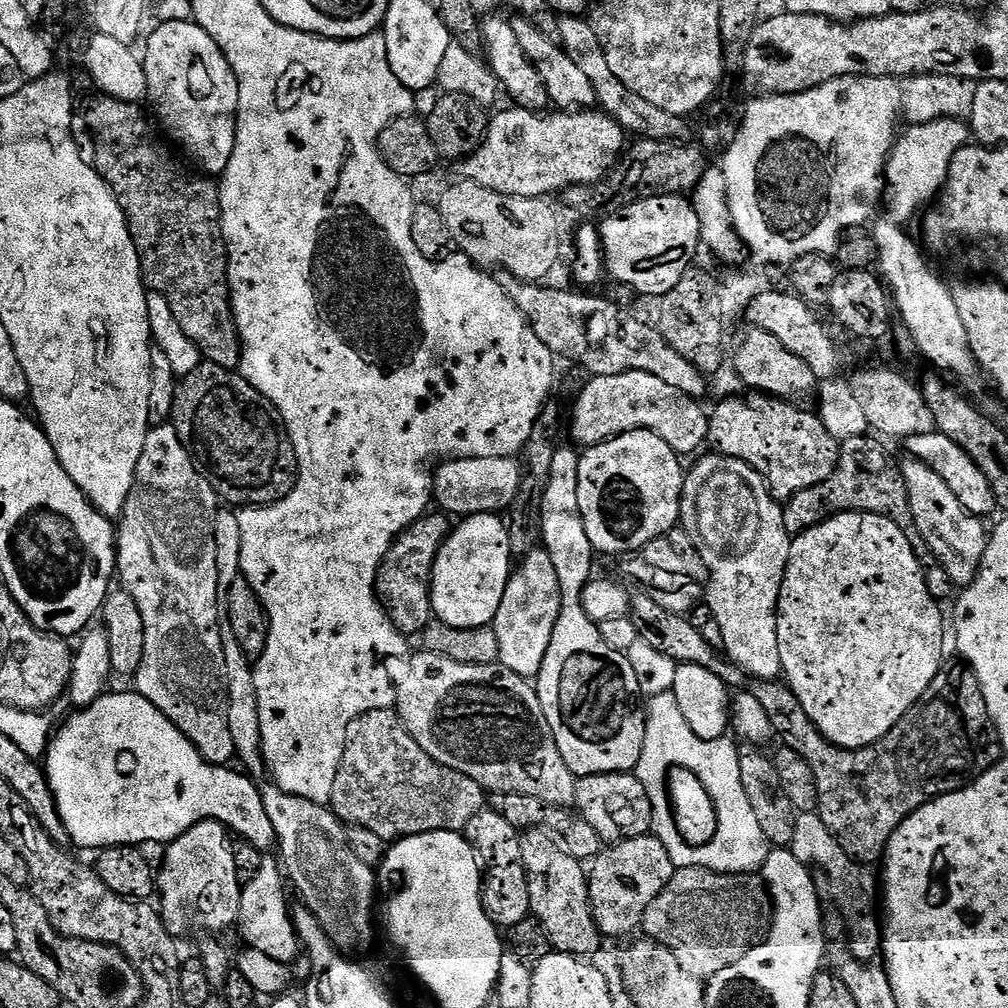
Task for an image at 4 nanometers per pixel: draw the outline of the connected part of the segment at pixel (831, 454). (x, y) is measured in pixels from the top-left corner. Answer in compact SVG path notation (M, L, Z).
M744 394L724 400L716 409L711 409L708 422L707 443L713 444L715 451L722 456L733 456L746 462L764 477L773 497L777 501L787 502L795 492L806 490L834 474L840 460L841 445L831 436L826 426L813 411L803 412L803 407L792 402L777 400L767 394Z

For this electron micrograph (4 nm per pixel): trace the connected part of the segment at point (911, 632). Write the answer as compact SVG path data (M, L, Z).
M843 512L837 516L832 516L826 522L822 522L818 526L814 526L810 530L799 533L792 540L790 546L790 554L788 555L788 564L784 568L784 581L780 587L780 600L776 603L776 629L778 630L778 658L780 659L780 671L783 679L786 681L787 687L791 688L792 693L798 698L798 702L802 706L802 710L806 710L806 714L810 718L810 722L814 722L814 726L831 742L837 744L839 748L865 748L871 744L877 744L882 737L902 719L912 707L922 698L922 694L926 694L926 690L934 682L936 675L945 667L944 661L944 616L940 613L941 605L933 598L928 589L928 577L926 568L920 565L920 560L916 557L916 552L912 549L912 544L908 541L908 536L902 529L896 525L897 521L891 516L879 516L873 512Z

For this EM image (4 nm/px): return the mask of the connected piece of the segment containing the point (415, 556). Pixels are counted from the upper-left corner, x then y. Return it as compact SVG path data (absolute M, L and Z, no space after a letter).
M425 515L412 527L405 528L396 537L396 543L392 545L376 572L376 595L384 605L384 611L392 619L392 624L408 638L419 637L424 627L433 619L432 567L438 550L450 531L449 517L439 515Z

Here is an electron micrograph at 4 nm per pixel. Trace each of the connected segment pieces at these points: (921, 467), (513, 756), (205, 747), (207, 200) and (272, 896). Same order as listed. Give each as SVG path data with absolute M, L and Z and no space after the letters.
M915 458L905 461L899 465L899 470L908 487L908 512L921 538L932 548L938 547L941 540L944 545L940 548L940 556L952 564L979 565L990 535L989 529L984 529L985 521L964 511L952 487L929 464Z
M420 650L420 653L409 655L407 658L396 658L387 665L389 676L392 677L392 684L396 687L395 711L400 717L404 729L416 740L416 748L424 751L429 761L433 764L441 764L450 770L458 770L458 774L466 774L466 778L474 778L478 786L488 794L499 794L502 792L513 792L523 796L536 796L543 804L553 804L559 808L568 808L576 802L576 782L578 777L566 766L558 746L554 742L554 734L546 722L546 714L542 710L542 702L538 698L535 687L525 677L511 672L509 668L497 662L495 664L463 664L454 662L445 656L439 656L427 650Z
M164 422L157 426L149 427L148 437L142 448L142 458L138 458L138 466L136 467L136 481L132 484L132 492L128 495L128 501L124 507L124 515L119 517L118 520L118 539L116 542L116 572L118 573L118 580L122 583L123 591L130 593L134 598L134 602L138 606L138 610L142 614L142 622L144 623L144 654L142 656L142 662L138 666L136 675L134 677L134 688L135 691L139 692L140 695L146 697L149 702L152 703L155 708L162 710L162 714L166 714L166 718L170 718L170 722L174 722L174 726L178 726L178 730L182 730L183 734L192 745L204 755L205 760L209 764L219 764L221 766L229 763L228 759L233 759L236 756L236 747L234 746L234 739L231 738L230 734L230 718L228 717L228 673L230 671L230 658L224 653L224 639L220 633L220 593L222 591L222 580L220 584L220 552L216 549L216 504L218 505L218 497L216 491L212 489L212 484L208 480L207 476L204 475L203 471L198 467L195 460L192 458L192 453L188 451L188 446L180 441L180 435L176 432L175 428L172 427L171 423Z
M101 95L100 100L92 100L88 104L88 109L84 112L84 120L88 123L88 128L92 131L92 144L96 147L96 160L94 167L100 176L111 187L112 193L118 198L122 210L128 219L128 229L132 235L134 246L140 255L140 270L144 273L144 283L151 291L160 292L170 302L170 310L174 310L174 318L178 318L178 326L186 330L186 338L195 342L202 353L205 361L217 364L223 368L235 369L239 365L242 355L242 345L236 331L236 321L232 319L232 302L230 299L230 289L228 287L228 247L224 244L224 235L220 229L220 189L215 183L212 184L203 175L195 176L192 172L187 172L178 161L172 157L172 152L152 133L152 128L148 125L148 120L144 117L144 112L136 102L128 103L118 101L114 97Z
M270 862L265 863L257 877L242 888L238 929L240 928L240 936L248 948L261 951L280 963L291 965L294 961L292 959L298 954L301 955L302 945L296 934L293 913L290 908L288 912L288 904L284 901L285 877L277 865L276 868Z

